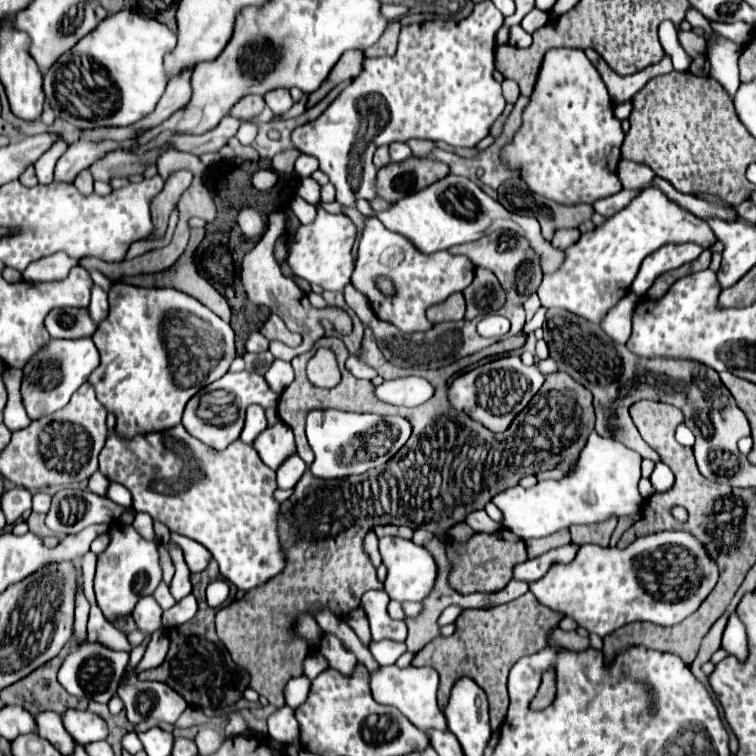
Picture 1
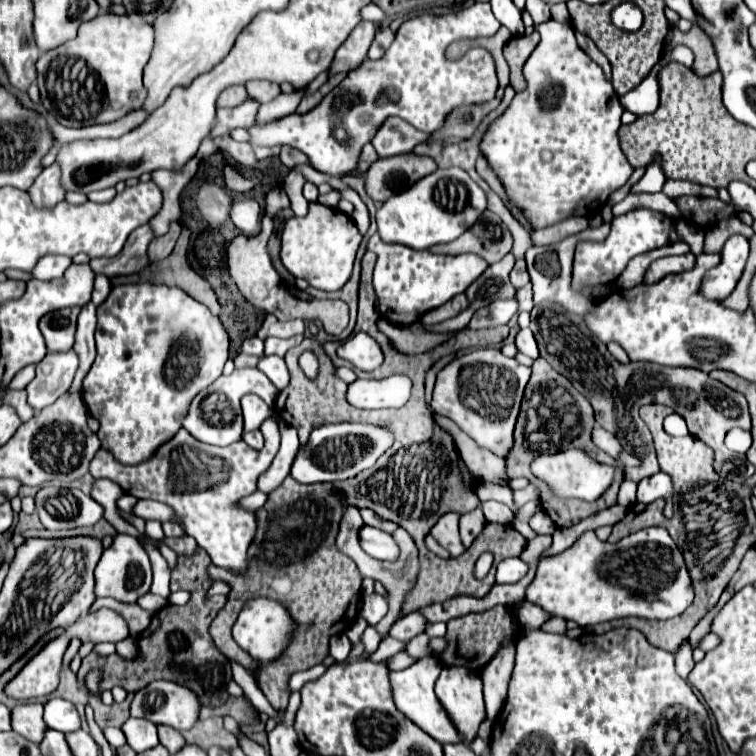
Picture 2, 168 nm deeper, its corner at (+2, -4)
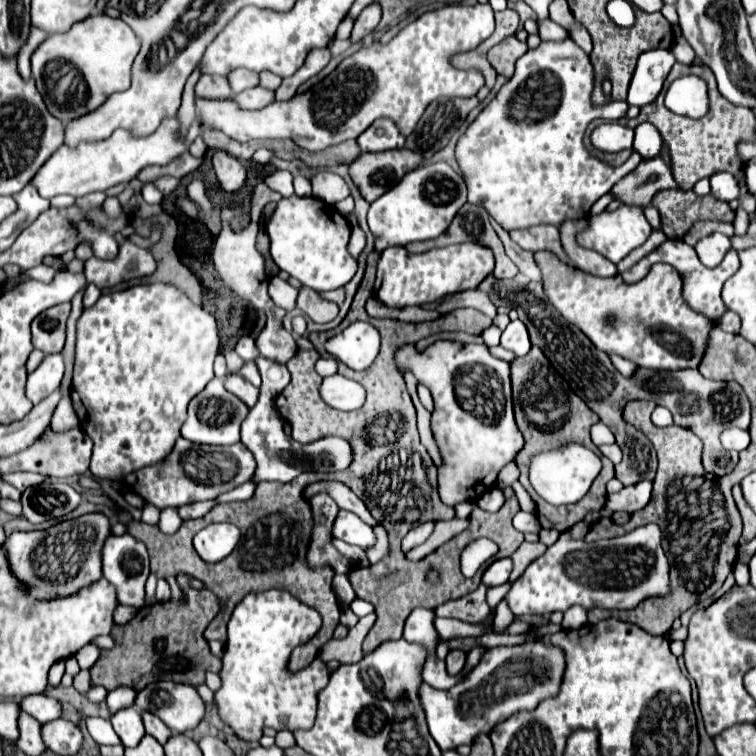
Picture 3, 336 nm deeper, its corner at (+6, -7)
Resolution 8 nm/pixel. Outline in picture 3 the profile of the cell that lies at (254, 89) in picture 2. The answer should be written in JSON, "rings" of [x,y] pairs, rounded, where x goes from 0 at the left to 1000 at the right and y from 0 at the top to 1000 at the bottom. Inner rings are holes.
{"rings":[[[313,90],[311,95],[303,95],[300,98],[300,106],[306,111],[306,119],[308,124],[316,124],[319,119],[324,116],[335,116],[343,111],[343,101],[327,90]]]}

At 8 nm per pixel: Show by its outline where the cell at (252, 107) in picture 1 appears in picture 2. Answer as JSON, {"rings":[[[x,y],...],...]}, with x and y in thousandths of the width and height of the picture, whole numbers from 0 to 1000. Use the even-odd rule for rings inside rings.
{"rings":[[[313,112],[313,115],[306,115],[306,118],[298,118],[290,131],[287,131],[287,142],[300,142],[300,144],[308,144],[311,139],[319,139],[321,134],[327,134],[329,123],[324,115]]]}

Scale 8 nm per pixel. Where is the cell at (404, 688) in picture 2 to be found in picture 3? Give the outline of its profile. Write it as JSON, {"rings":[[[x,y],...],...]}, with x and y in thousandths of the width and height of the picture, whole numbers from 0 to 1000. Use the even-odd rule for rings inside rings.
{"rings":[[[697,844],[684,854],[642,857],[634,878],[612,894],[610,905],[591,915],[557,907],[557,929],[562,937],[567,968],[581,989],[602,992],[610,984],[623,987],[634,971],[647,971],[655,958],[671,952],[689,939],[710,937],[726,921],[737,921],[745,899],[745,860],[729,857],[724,844]]]}

